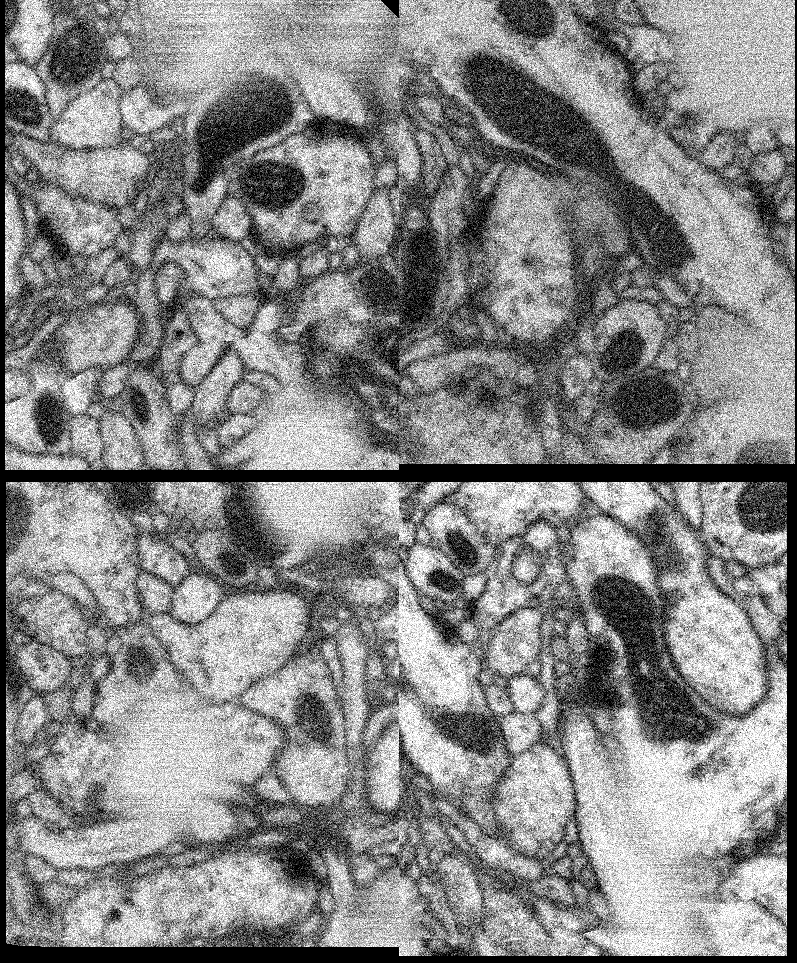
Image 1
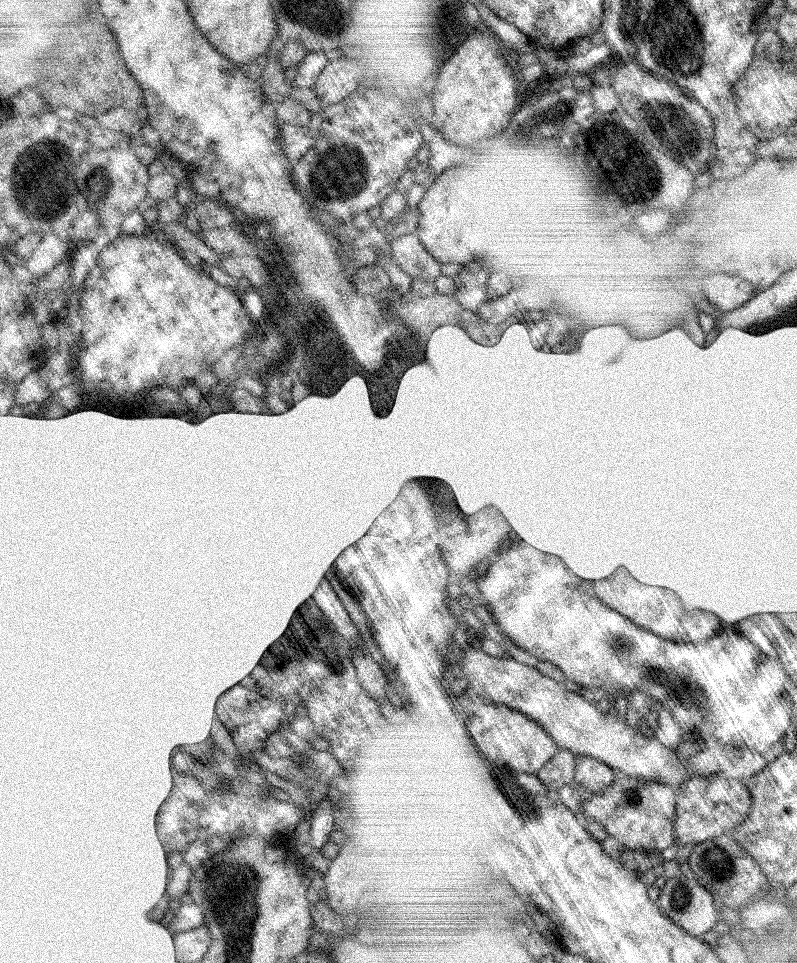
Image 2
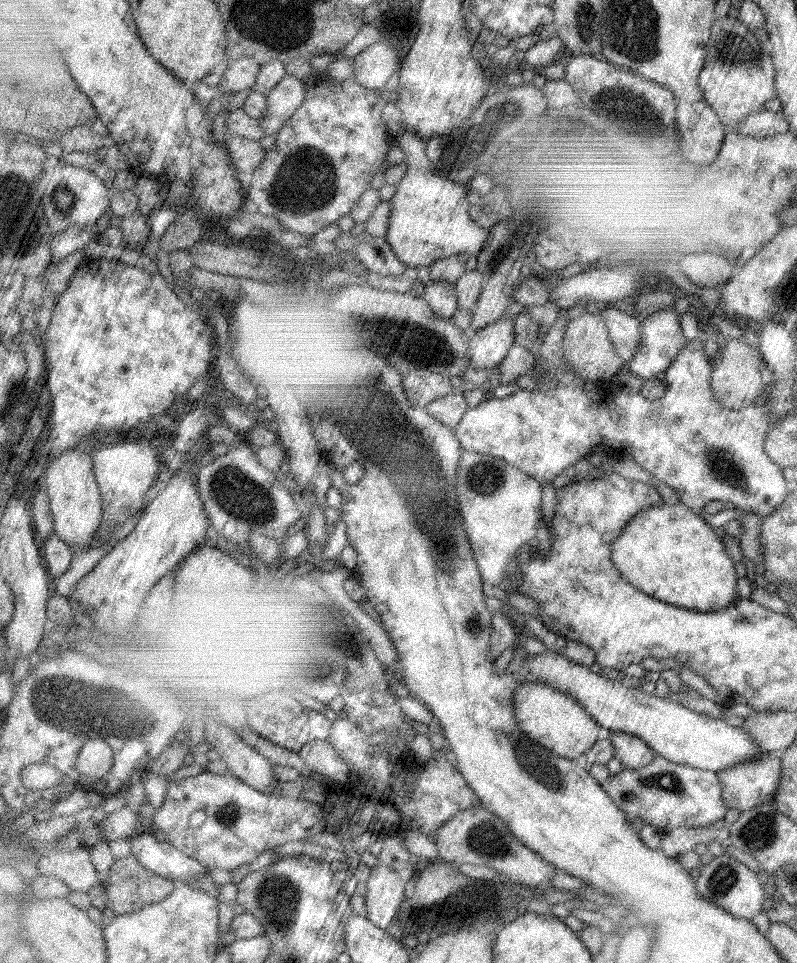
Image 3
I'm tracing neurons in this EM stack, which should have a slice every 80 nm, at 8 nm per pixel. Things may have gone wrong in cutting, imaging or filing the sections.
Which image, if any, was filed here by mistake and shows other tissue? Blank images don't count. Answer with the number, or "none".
none

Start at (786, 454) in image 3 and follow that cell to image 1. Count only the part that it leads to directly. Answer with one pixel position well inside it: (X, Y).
(92, 118)

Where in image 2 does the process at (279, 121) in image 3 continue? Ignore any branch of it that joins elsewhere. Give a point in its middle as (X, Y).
(338, 81)

